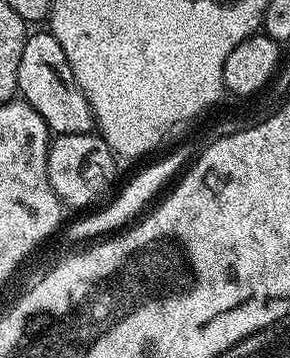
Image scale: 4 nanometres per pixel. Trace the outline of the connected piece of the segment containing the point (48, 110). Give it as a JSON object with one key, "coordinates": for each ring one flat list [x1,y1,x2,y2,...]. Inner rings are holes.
{"coordinates":[[33,31,24,44,22,62,18,62,19,95,30,106,34,106,38,114,42,114,49,133,82,134,93,131,92,108,70,70,70,62,66,62,66,54,52,37,51,31,43,31]]}

